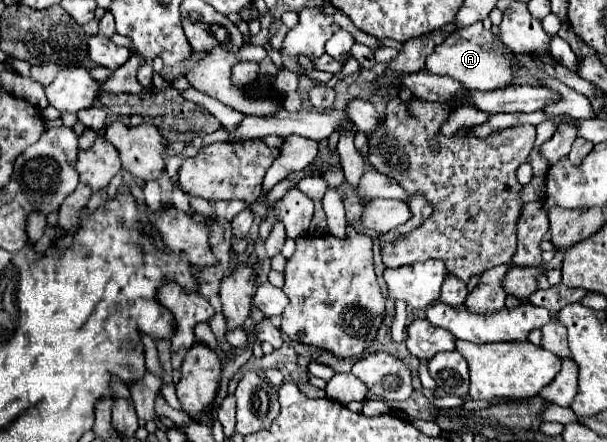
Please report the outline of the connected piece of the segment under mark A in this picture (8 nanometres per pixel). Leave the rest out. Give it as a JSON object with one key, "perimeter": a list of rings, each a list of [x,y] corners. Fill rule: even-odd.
{"perimeter":[[[473,23],[471,27],[463,27],[463,31],[447,35],[447,39],[427,57],[425,69],[435,75],[447,75],[469,91],[493,91],[507,87],[517,71],[517,63],[509,57],[509,53],[511,51],[499,43],[491,29],[485,29],[483,23]]]}

